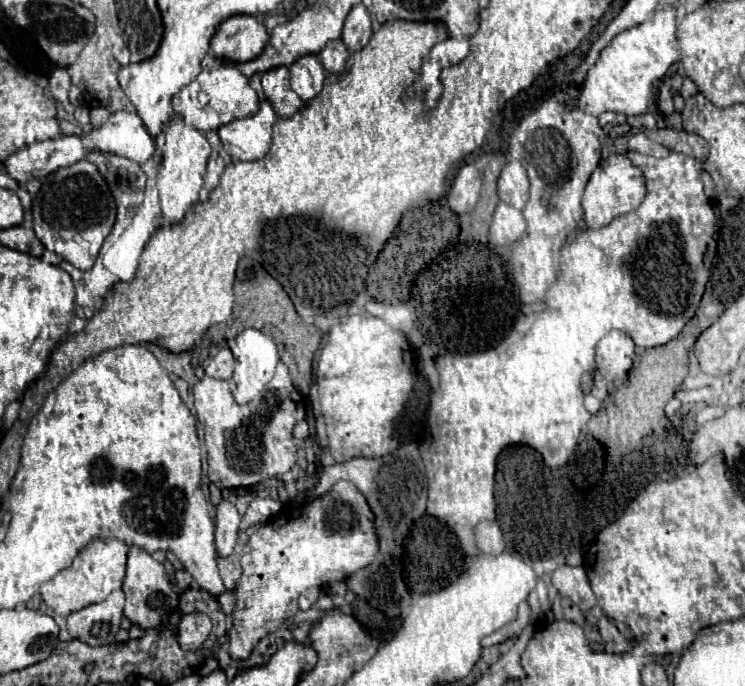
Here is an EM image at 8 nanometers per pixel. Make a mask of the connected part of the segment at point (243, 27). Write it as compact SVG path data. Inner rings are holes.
M236 14L226 18L210 40L210 50L218 60L248 62L262 54L268 44L268 32L254 16Z

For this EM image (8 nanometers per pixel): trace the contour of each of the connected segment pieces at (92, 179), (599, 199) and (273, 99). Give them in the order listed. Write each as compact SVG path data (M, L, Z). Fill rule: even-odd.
M80 160L72 166L56 170L42 180L42 188L32 202L34 232L38 240L78 270L92 270L102 242L110 234L116 220L116 202L108 190L96 164Z
M624 154L608 156L606 160L600 162L600 166L592 172L592 176L590 176L590 180L588 180L584 198L580 200L582 218L578 220L578 226L574 228L574 232L566 232L568 236L566 236L564 246L572 244L580 232L604 228L604 226L610 224L616 216L626 214L626 212L632 212L632 210L642 202L644 194L646 194L646 186L644 186L644 176L642 176L640 168L632 166L632 162L630 162Z
M286 66L262 74L262 88L264 88L264 98L272 104L278 118L290 118L302 106L302 100L290 90Z

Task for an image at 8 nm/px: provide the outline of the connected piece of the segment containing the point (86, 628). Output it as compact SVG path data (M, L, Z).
M114 590L104 602L90 604L68 616L68 632L90 646L114 644L114 636L120 630L124 608L124 592Z

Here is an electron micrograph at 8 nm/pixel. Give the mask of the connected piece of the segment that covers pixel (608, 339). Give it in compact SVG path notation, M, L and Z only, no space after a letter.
M620 330L610 332L604 336L596 346L598 358L598 372L608 380L624 380L628 370L632 368L634 356L634 342Z

